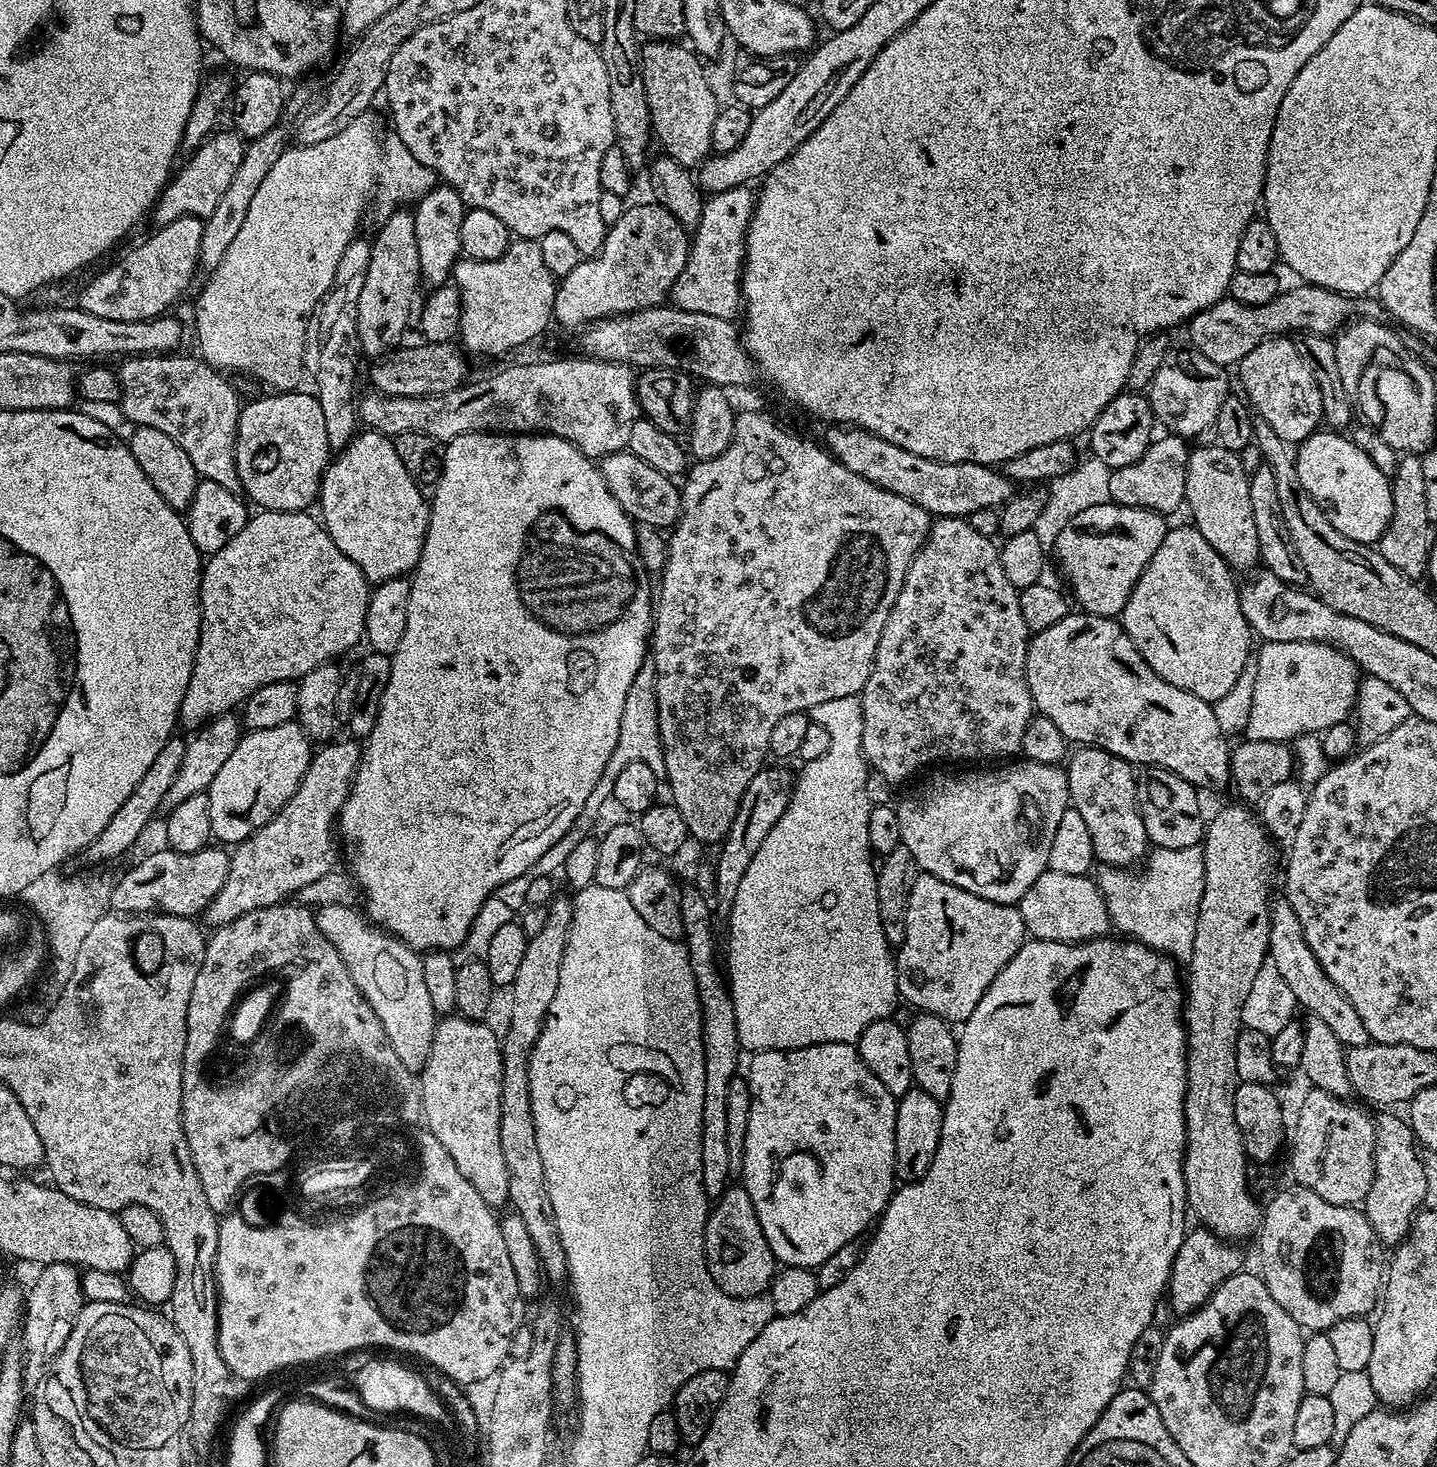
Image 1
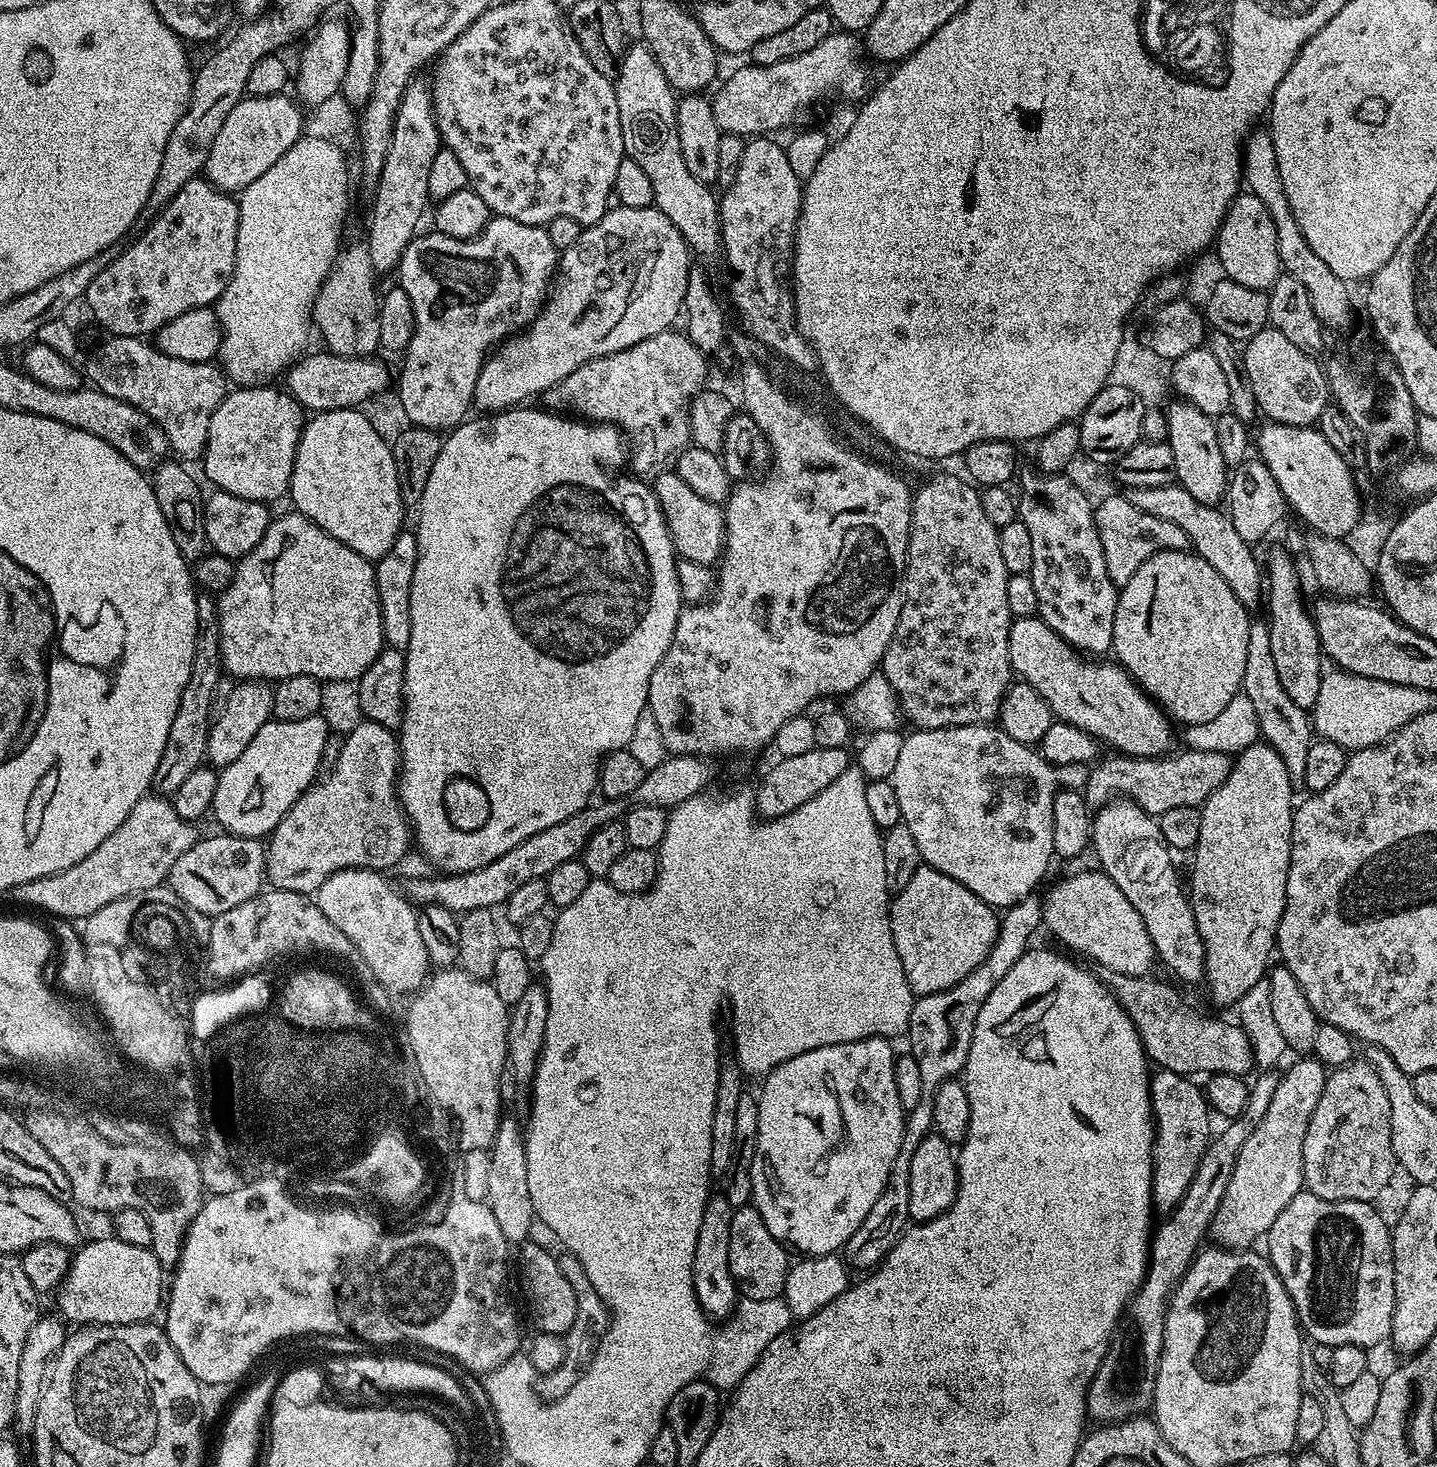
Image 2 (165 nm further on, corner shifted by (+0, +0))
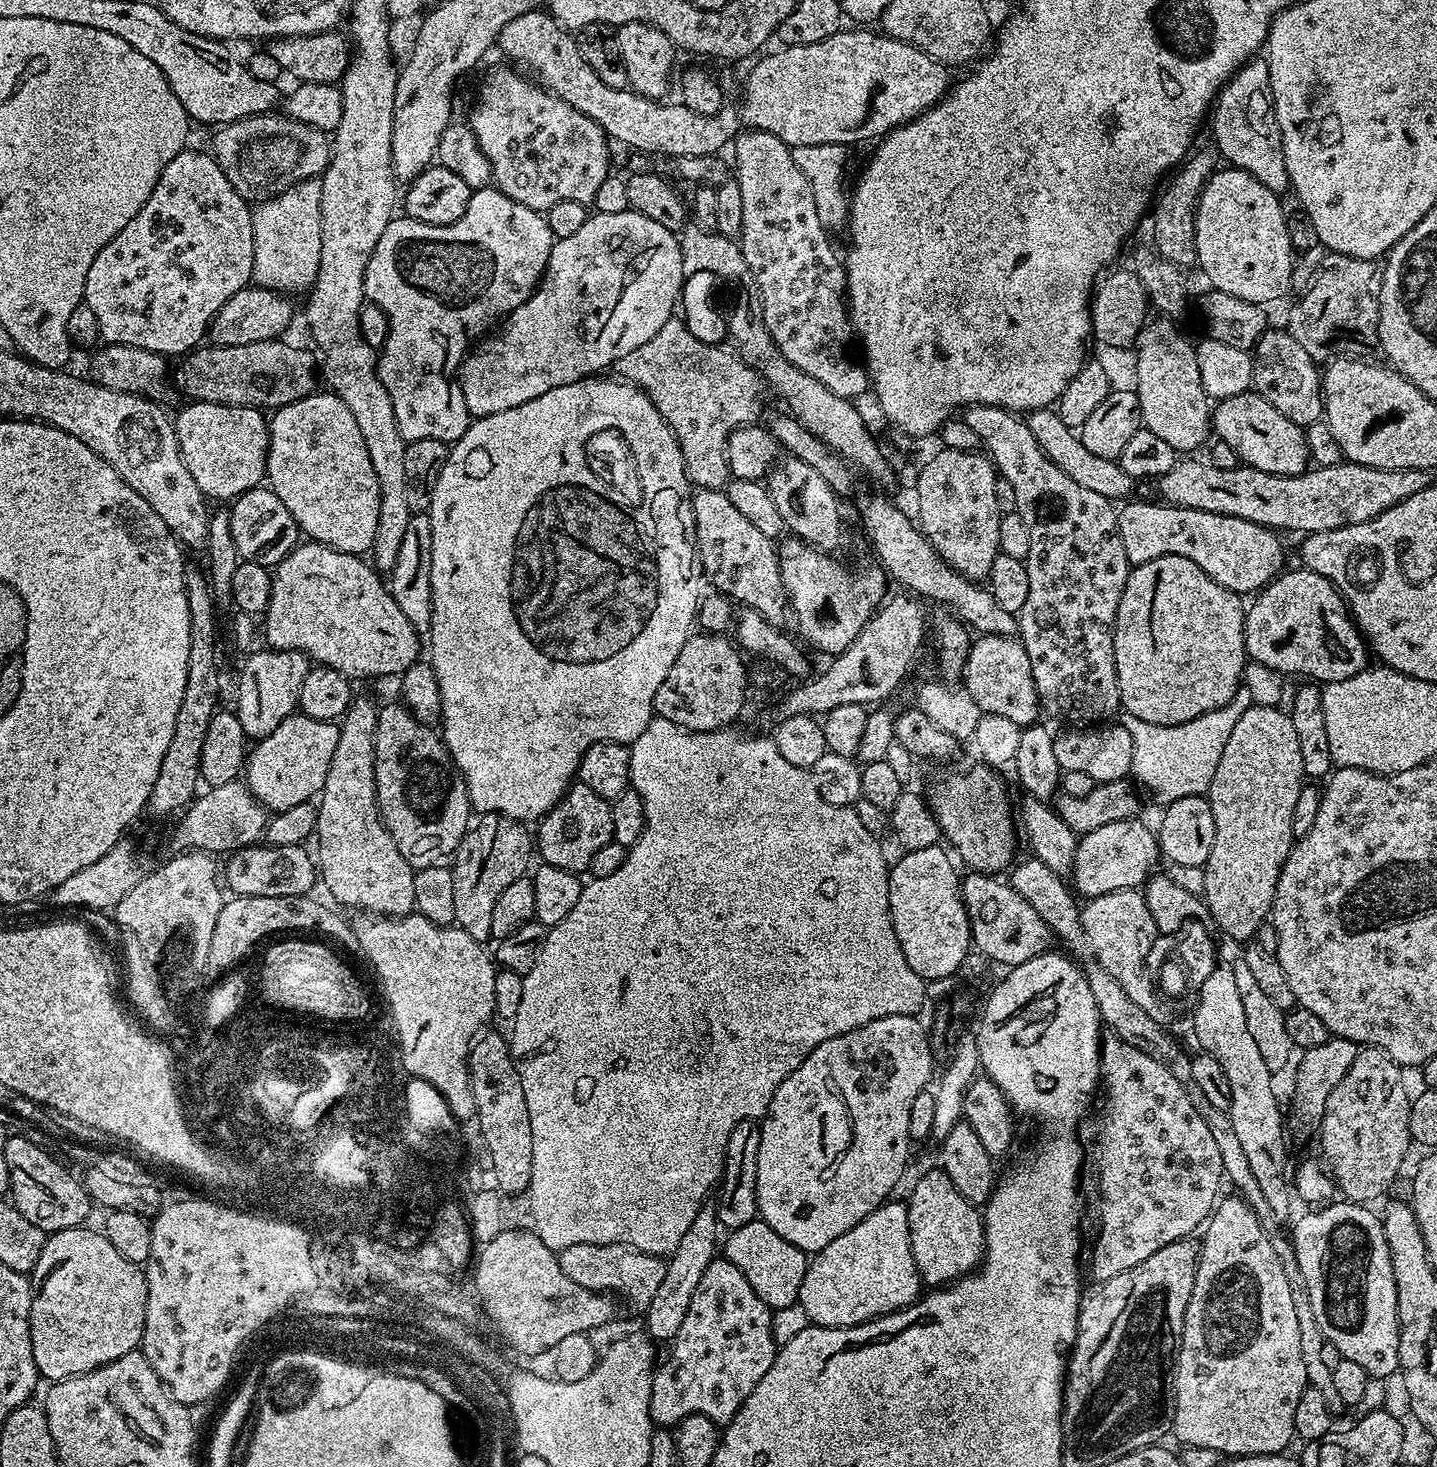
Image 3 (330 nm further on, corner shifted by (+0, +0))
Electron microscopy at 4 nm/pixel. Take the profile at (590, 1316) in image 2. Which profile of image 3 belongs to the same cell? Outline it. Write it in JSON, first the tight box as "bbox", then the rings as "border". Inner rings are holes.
{"bbox":[558,1242,668,1314],"border":[[[574,1242],[570,1246],[559,1249],[558,1255],[562,1274],[578,1282],[578,1286],[586,1286],[586,1290],[595,1292],[615,1294],[621,1301],[629,1300],[640,1314],[647,1313],[650,1302],[654,1302],[654,1294],[662,1278],[666,1278],[668,1269],[665,1257],[646,1254],[629,1244]]]}

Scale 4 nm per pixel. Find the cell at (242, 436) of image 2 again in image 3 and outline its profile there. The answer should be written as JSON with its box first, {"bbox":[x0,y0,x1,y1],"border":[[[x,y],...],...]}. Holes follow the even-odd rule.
{"bbox":[174,402,268,502],"border":[[[188,402],[185,405],[185,408],[174,416],[176,437],[180,453],[186,462],[186,470],[190,470],[190,478],[198,482],[198,490],[204,493],[209,501],[231,502],[246,490],[257,487],[268,471],[268,420],[265,413],[258,408],[210,402]]]}

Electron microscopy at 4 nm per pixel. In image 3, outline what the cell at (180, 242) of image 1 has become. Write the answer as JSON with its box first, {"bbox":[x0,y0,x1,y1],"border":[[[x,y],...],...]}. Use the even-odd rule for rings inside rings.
{"bbox":[83,150,254,358],"border":[[[185,150],[174,158],[170,158],[170,162],[166,162],[166,170],[162,170],[162,174],[150,194],[150,198],[146,198],[146,206],[142,206],[142,210],[138,210],[138,214],[134,214],[134,218],[130,222],[126,222],[124,229],[109,244],[102,246],[98,258],[94,258],[93,264],[90,265],[90,274],[86,274],[84,283],[83,303],[86,308],[88,304],[89,310],[92,311],[92,316],[96,319],[96,328],[100,331],[101,341],[104,344],[138,346],[142,350],[156,352],[165,358],[183,357],[193,351],[207,337],[208,326],[212,323],[214,314],[218,314],[218,310],[222,310],[222,306],[226,306],[226,302],[230,298],[234,298],[234,294],[238,294],[238,290],[249,287],[254,266],[253,209],[250,207],[249,201],[241,198],[238,190],[234,190],[234,186],[230,186],[230,178],[226,178],[226,174],[222,174],[222,166],[218,166],[215,156],[207,151],[204,152]]]}

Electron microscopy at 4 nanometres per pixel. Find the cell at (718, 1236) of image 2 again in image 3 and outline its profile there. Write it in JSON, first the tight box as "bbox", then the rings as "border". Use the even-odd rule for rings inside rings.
{"bbox":[650,1258,778,1426],"border":[[[723,1258],[712,1260],[710,1266],[706,1266],[706,1274],[702,1274],[702,1279],[700,1279],[698,1286],[694,1289],[694,1298],[690,1298],[690,1310],[686,1310],[686,1318],[682,1322],[682,1330],[678,1330],[676,1339],[671,1341],[670,1348],[672,1348],[672,1353],[665,1360],[663,1357],[662,1363],[657,1367],[653,1375],[652,1389],[650,1390],[650,1418],[653,1425],[675,1426],[679,1420],[686,1418],[690,1414],[702,1414],[706,1418],[710,1418],[717,1426],[729,1424],[734,1418],[734,1414],[738,1414],[742,1402],[746,1402],[746,1398],[750,1398],[754,1386],[758,1386],[758,1382],[762,1382],[762,1374],[766,1374],[766,1370],[770,1370],[770,1366],[774,1366],[778,1345],[772,1333],[773,1315],[773,1309],[768,1308],[766,1302],[762,1302],[762,1298],[758,1298],[758,1294],[754,1294],[750,1282],[746,1282],[746,1278],[742,1274],[742,1270],[738,1270],[738,1266],[734,1266]]]}

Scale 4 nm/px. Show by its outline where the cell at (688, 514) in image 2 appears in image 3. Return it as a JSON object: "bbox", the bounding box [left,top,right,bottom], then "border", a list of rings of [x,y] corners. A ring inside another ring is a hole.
{"bbox":[692,488,786,626],"border":[[[701,488],[692,496],[692,517],[696,523],[696,555],[700,557],[700,567],[705,581],[713,584],[717,593],[723,594],[729,601],[739,603],[745,608],[753,608],[769,621],[780,626],[786,620],[786,593],[780,578],[780,561],[778,548],[762,530],[757,530],[741,514],[734,502],[730,502],[727,491],[718,488]]]}

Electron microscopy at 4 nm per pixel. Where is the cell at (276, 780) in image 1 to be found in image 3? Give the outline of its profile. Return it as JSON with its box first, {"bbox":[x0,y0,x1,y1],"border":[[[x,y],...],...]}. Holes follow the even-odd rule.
{"bbox":[246,714,339,814],"border":[[[303,714],[287,716],[278,730],[247,753],[246,783],[252,797],[272,814],[319,797],[324,790],[326,770],[330,770],[330,758],[334,758],[334,746],[338,746],[339,733],[339,727],[331,720],[315,720]]]}

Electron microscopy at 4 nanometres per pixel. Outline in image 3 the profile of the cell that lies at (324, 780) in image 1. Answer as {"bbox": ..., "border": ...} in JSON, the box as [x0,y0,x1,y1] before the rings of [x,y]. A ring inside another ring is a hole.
{"bbox":[374,703,474,870],"border":[[[385,703],[379,709],[376,721],[374,774],[380,817],[384,819],[386,830],[394,838],[402,858],[406,858],[413,869],[419,870],[451,857],[468,832],[474,809],[468,797],[466,782],[456,769],[456,763],[452,761],[452,755],[448,753],[448,747],[438,735],[437,729],[414,719],[403,703]]]}

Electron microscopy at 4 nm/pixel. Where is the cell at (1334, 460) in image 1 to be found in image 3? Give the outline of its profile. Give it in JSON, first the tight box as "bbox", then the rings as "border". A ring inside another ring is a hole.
{"bbox":[1210,390,1309,476],"border":[[[1254,390],[1219,401],[1211,413],[1210,424],[1215,435],[1236,451],[1241,465],[1275,476],[1296,476],[1309,467],[1304,428],[1290,422],[1286,414],[1278,414],[1278,410],[1274,410],[1274,406]]]}

